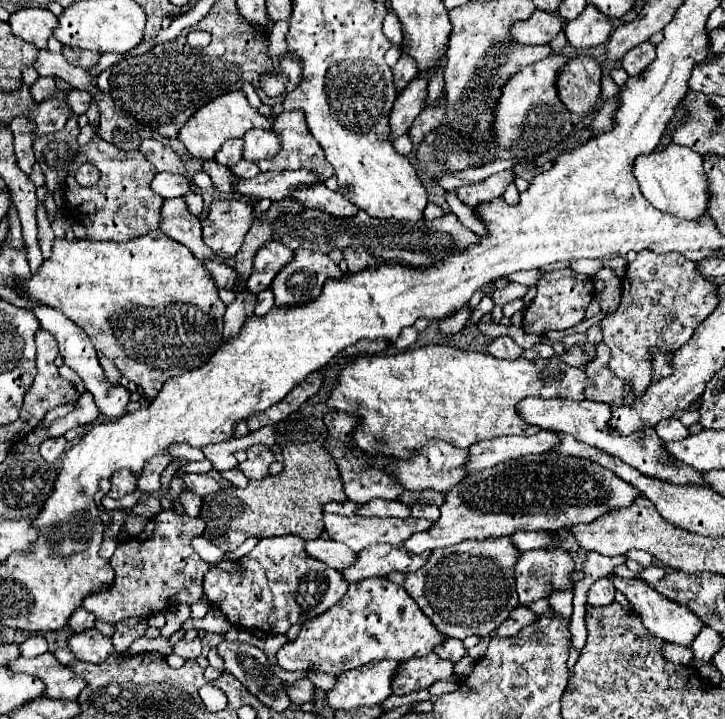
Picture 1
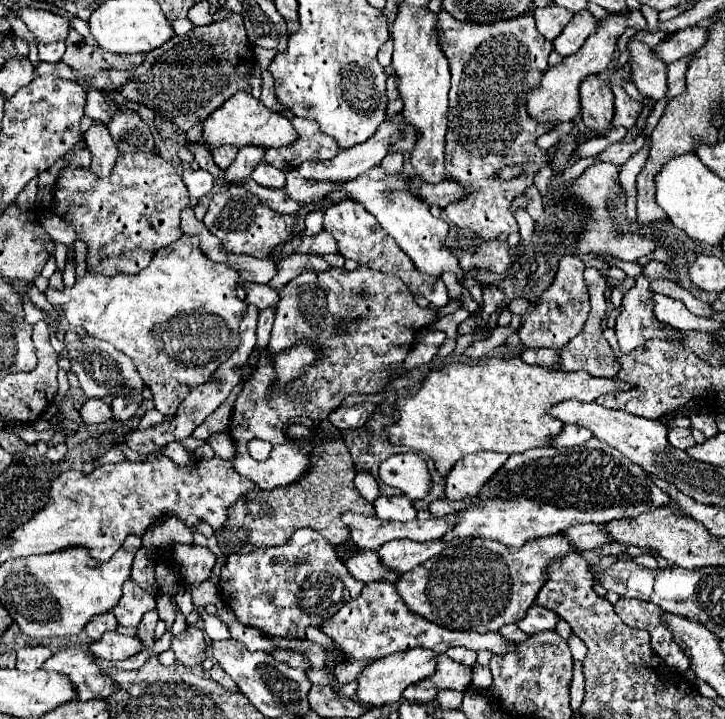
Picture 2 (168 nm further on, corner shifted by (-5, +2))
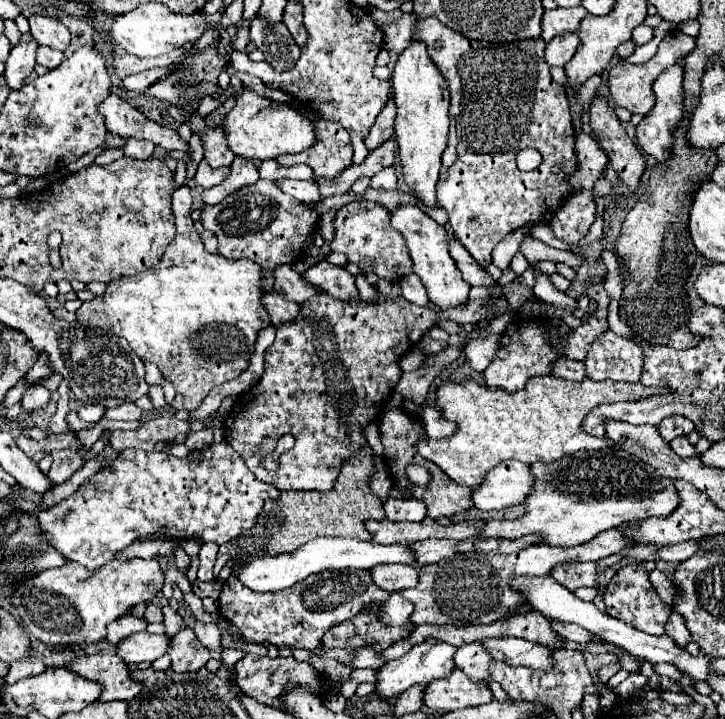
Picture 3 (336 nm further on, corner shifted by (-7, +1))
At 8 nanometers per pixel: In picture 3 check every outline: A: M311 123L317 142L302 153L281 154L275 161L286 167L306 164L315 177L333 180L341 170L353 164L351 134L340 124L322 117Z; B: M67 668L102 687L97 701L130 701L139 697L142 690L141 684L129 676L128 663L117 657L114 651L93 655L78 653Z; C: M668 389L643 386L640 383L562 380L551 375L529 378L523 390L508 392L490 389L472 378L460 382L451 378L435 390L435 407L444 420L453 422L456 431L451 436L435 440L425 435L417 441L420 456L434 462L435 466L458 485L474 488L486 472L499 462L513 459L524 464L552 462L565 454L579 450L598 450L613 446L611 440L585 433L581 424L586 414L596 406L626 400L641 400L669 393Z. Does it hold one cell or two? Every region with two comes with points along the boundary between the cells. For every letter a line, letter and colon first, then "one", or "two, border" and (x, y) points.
A: one
B: one
C: one

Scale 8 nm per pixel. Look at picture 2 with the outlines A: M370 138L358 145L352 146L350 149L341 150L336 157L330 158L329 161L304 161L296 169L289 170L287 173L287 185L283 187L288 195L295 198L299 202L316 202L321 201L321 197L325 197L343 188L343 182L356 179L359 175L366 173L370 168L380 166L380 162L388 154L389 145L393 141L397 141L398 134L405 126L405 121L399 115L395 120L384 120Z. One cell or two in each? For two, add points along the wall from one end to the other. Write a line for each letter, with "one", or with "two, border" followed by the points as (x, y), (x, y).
A: two, border (297, 167), (297, 170), (305, 177), (314, 177), (320, 180), (340, 180), (342, 182)

